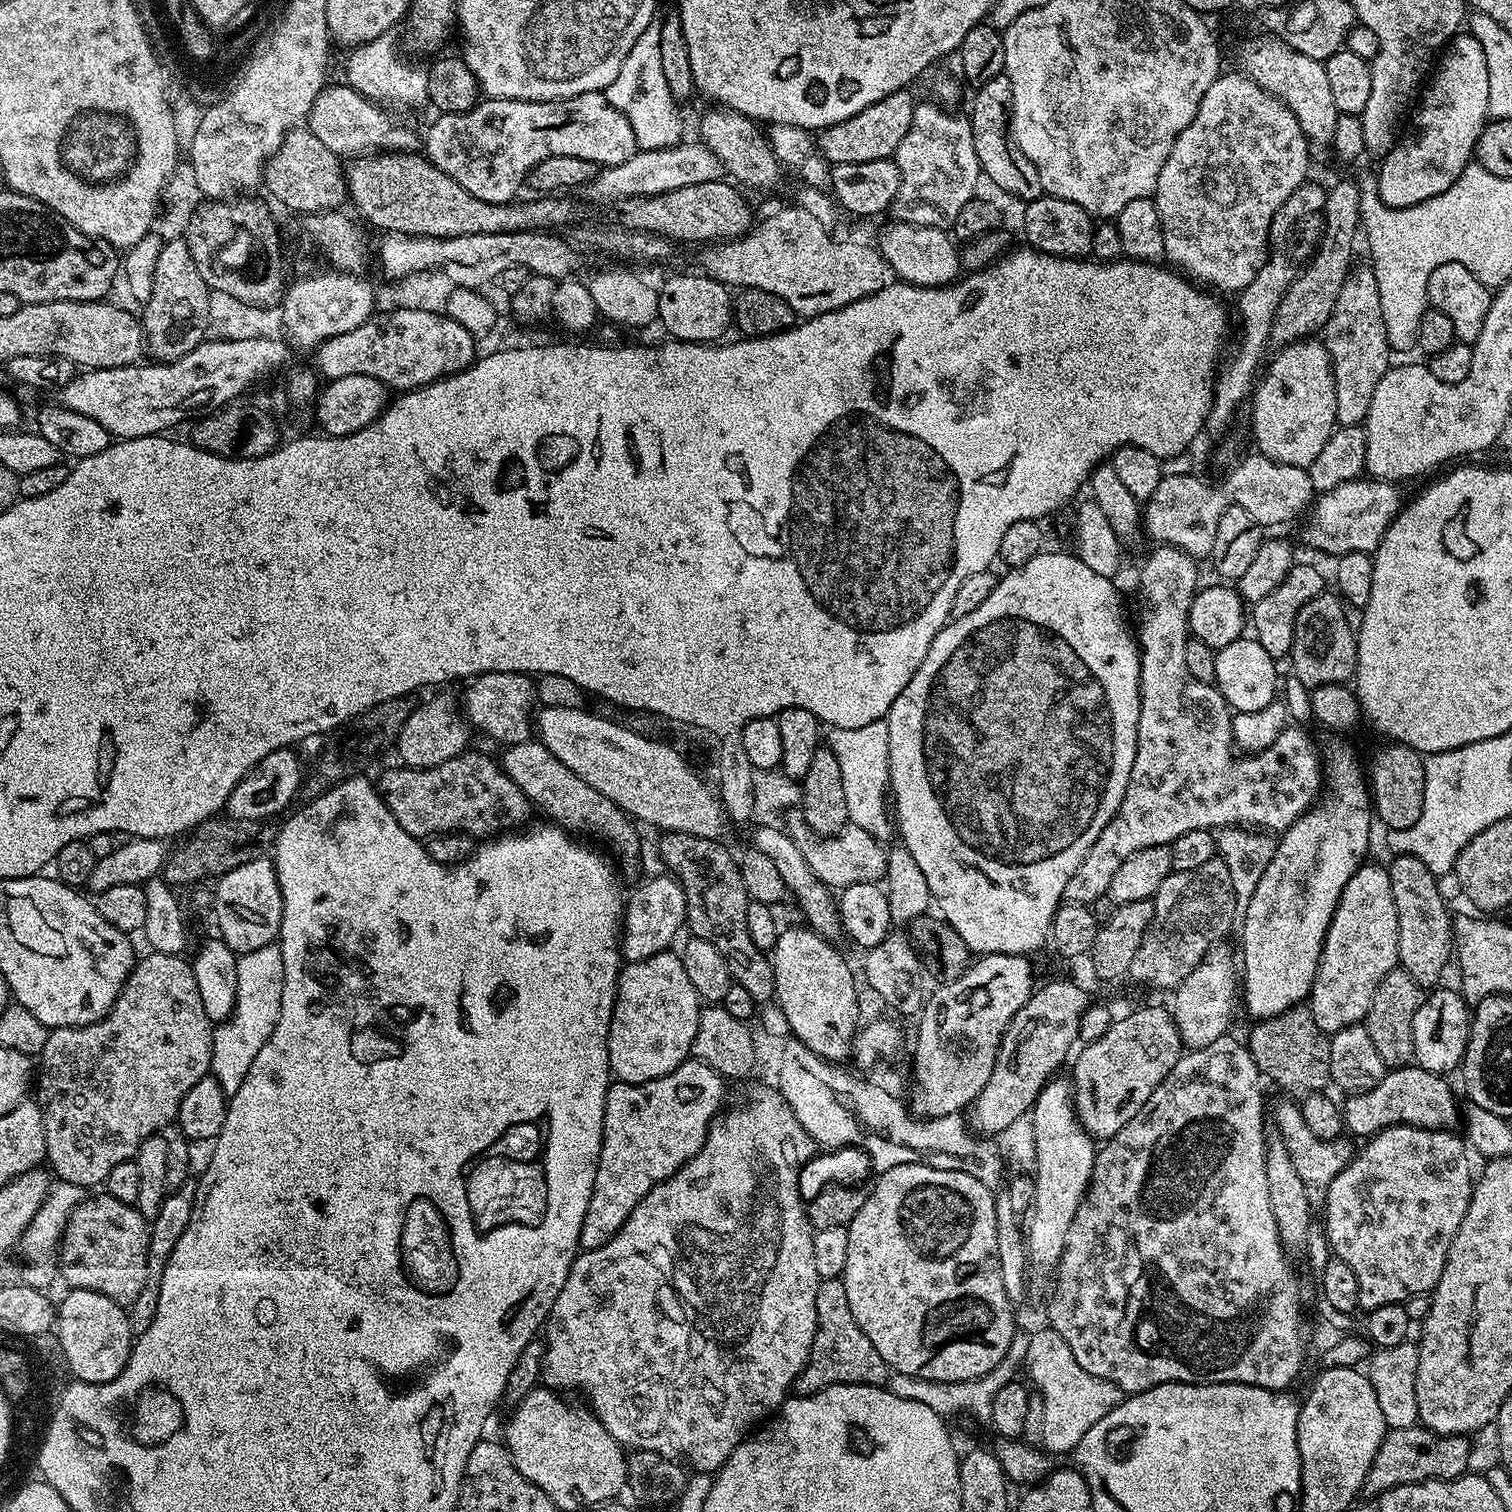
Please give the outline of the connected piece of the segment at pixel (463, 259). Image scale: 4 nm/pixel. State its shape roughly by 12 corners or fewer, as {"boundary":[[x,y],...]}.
{"boundary":[[548,230],[458,237],[384,232],[385,281],[445,271],[480,290],[510,266],[557,282],[577,249]]}

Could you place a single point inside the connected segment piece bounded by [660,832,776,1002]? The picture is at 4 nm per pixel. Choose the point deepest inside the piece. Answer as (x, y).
(716, 902)

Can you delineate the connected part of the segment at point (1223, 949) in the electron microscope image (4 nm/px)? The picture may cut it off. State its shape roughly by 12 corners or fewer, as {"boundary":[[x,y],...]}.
{"boundary":[[1214,945],[1174,989],[1185,1049],[1226,1035],[1238,960]]}

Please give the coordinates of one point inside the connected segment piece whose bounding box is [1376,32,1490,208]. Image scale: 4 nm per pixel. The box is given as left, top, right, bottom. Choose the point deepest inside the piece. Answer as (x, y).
(1426, 160)

